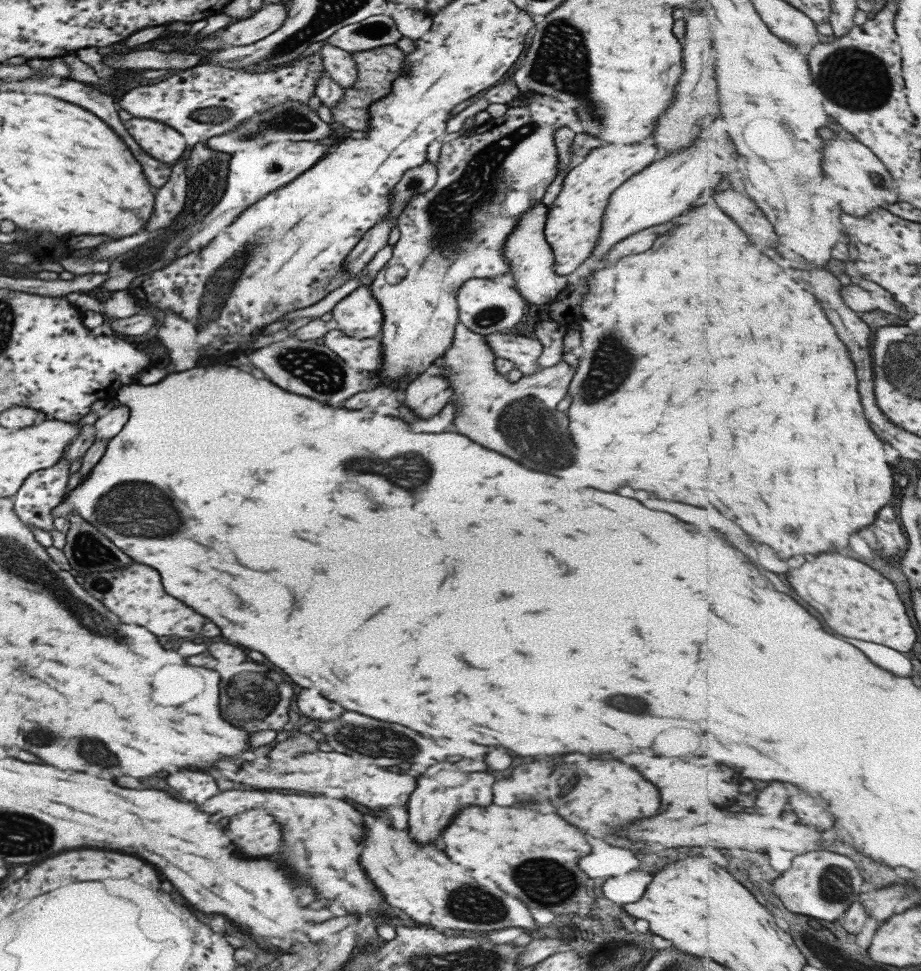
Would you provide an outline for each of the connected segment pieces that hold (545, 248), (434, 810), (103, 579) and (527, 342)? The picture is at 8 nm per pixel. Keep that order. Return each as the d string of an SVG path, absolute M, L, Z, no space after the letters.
M540 204L533 206L524 216L520 218L514 232L510 234L504 256L508 260L510 274L516 280L518 292L524 297L525 302L529 305L544 305L561 296L568 288L566 277L556 274L554 271L555 256L551 246L545 239L545 226L548 214L548 207Z
M440 762L430 766L424 774L416 778L416 790L410 794L408 812L410 812L410 836L418 844L426 844L430 840L436 840L440 832L446 828L446 824L452 820L452 816L462 810L468 804L488 806L492 804L492 784L494 776L488 772L460 772L450 762Z
M129 564L124 570L119 568L116 572L91 572L84 576L84 590L88 590L96 600L104 602L108 610L112 610L122 622L132 622L144 626L148 632L156 636L180 636L184 638L184 628L192 634L200 632L204 626L204 616L196 614L192 608L182 604L176 598L170 598L162 584L160 574L144 564Z
M493 332L487 334L485 340L495 358L506 358L514 363L513 368L520 370L523 376L528 376L538 369L539 356L543 351L543 344L538 339L532 339L525 335L512 334L511 332Z

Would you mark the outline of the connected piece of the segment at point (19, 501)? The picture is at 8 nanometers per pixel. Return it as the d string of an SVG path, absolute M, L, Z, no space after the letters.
M62 457L54 466L29 474L15 494L13 510L26 526L52 532L52 510L63 500L70 474L70 462Z

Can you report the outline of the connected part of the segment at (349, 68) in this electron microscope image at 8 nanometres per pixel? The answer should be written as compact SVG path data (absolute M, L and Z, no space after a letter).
M324 42L319 54L326 72L343 89L354 86L357 79L357 66L352 53Z

